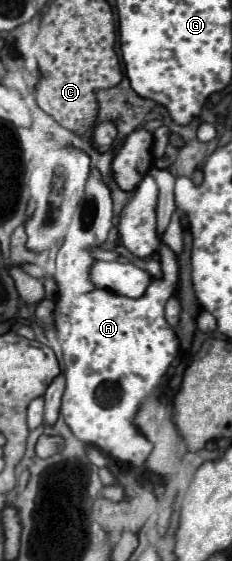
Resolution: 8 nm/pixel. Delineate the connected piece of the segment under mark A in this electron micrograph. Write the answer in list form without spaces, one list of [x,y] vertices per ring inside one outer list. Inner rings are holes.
[[[145,175],[119,213],[117,223],[121,243],[127,251],[139,259],[151,257],[153,253],[159,255],[163,277],[151,279],[143,297],[131,299],[107,293],[107,289],[93,289],[67,301],[59,301],[55,307],[55,327],[57,339],[61,341],[65,361],[63,371],[67,379],[61,415],[77,439],[97,445],[111,457],[133,467],[141,467],[153,449],[133,425],[133,417],[143,399],[163,381],[169,365],[179,353],[179,337],[163,315],[167,299],[177,293],[179,265],[175,253],[161,243],[155,209],[157,183]]]

